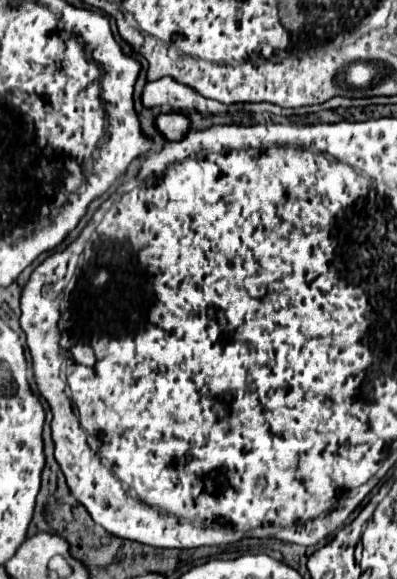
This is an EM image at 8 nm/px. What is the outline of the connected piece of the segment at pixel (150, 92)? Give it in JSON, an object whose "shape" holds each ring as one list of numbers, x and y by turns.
{"shape":[[164,76,156,82,148,82,142,94,142,104,146,108,162,106,170,110,198,110,198,112,210,112,210,114,226,114,236,112,236,106,224,106,222,102,200,98,194,90,188,90,188,86,180,86,174,78]]}

